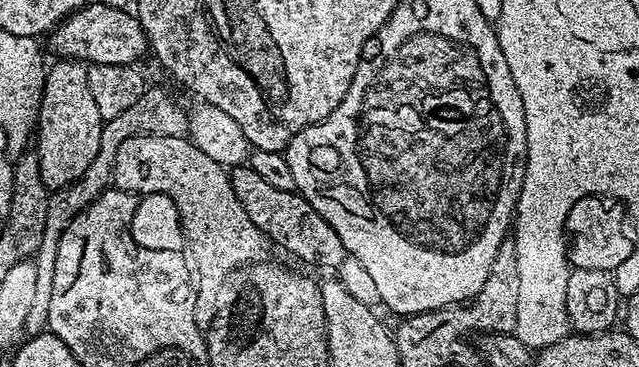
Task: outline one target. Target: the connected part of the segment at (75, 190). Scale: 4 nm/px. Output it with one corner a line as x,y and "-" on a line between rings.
147,87
144,95
140,95
140,100
134,106
127,107
121,115
116,115
116,119
103,124
100,131
100,151
96,151
96,155
92,158
92,163
88,163
88,171
84,171
84,175
80,175
80,179
76,179
71,185
66,185
63,189
55,189
50,193
44,239
40,243
36,256
33,258
38,274
36,275
36,296
31,309
28,311
28,321
24,330
27,338
35,337
37,333
41,333
47,328
48,303
52,300
52,271
56,267
56,247
58,246
60,235
64,231
66,224
80,210
85,209
86,206
95,201
103,191
111,188
118,148
129,137
139,135
186,137
189,127
190,119
187,106
182,106
166,89

